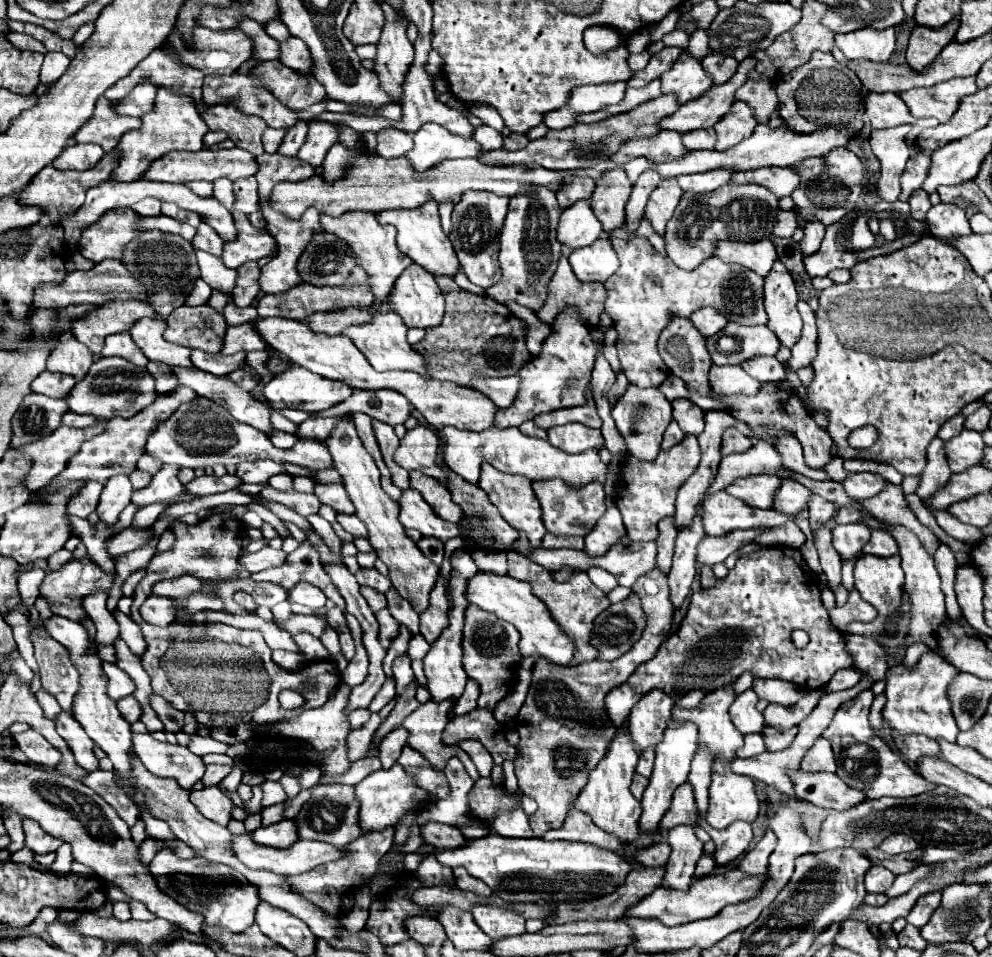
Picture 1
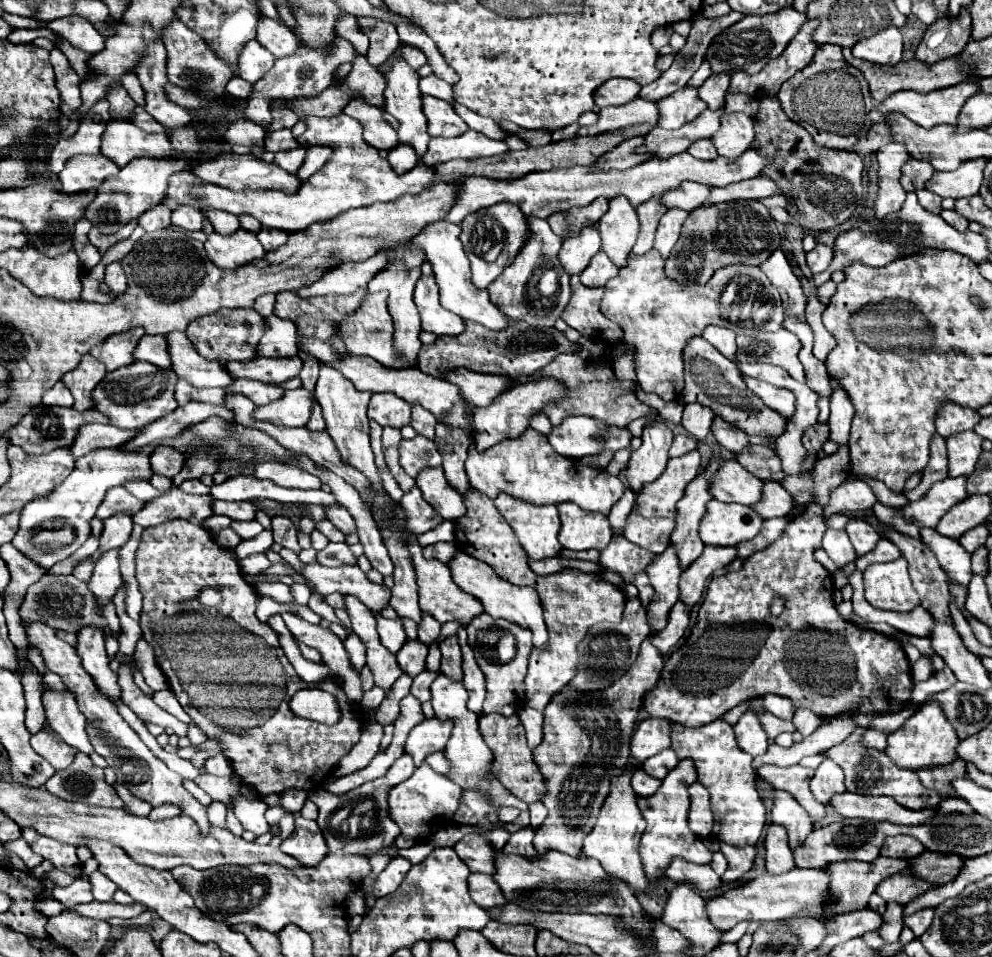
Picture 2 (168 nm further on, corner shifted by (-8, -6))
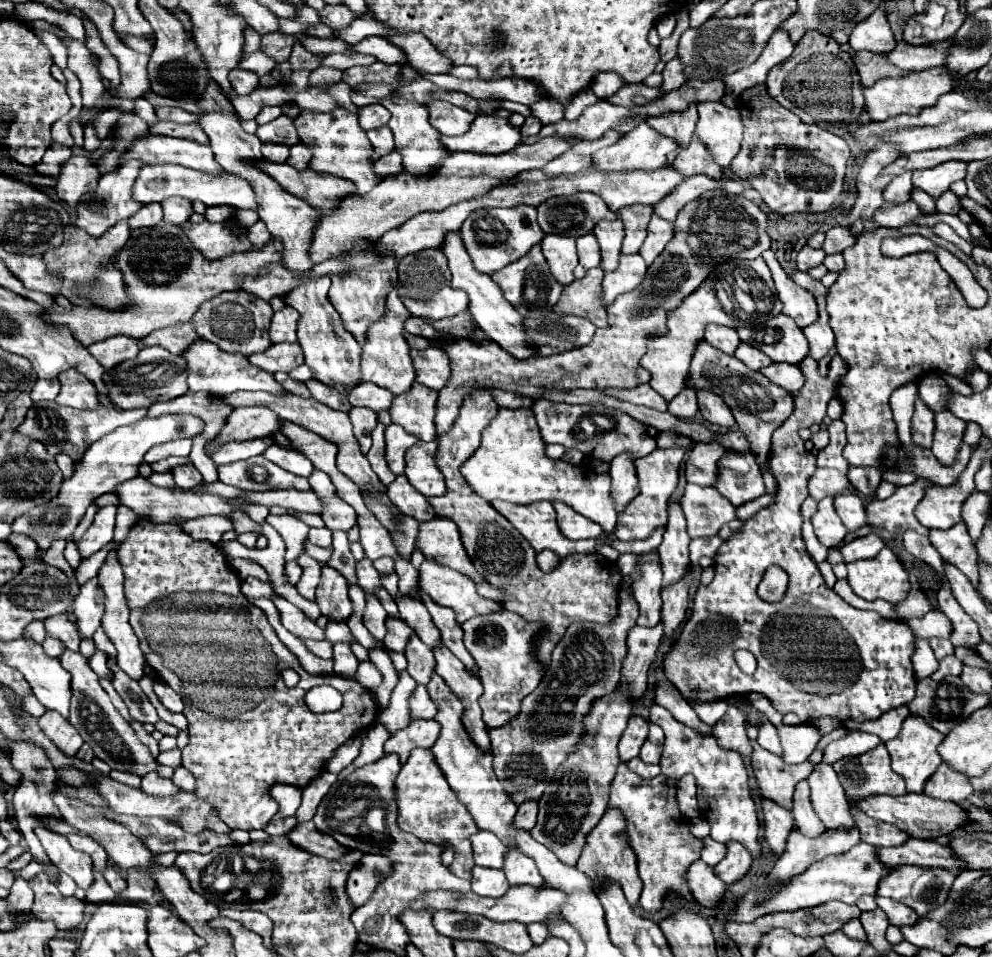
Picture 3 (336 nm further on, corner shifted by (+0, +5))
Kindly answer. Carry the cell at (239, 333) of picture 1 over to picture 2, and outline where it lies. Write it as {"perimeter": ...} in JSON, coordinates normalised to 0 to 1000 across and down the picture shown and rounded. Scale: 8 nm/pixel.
{"perimeter":[[[270,330],[266,336],[266,349],[258,364],[260,372],[298,372],[300,370],[300,349],[292,334],[280,330]]]}

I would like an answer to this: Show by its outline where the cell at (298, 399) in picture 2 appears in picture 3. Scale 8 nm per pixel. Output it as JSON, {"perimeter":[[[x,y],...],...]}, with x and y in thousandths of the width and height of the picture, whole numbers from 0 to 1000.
{"perimeter":[[[240,425],[230,436],[228,444],[220,455],[220,463],[226,461],[250,461],[258,457],[268,457],[278,452],[282,446],[282,436],[268,425]]]}

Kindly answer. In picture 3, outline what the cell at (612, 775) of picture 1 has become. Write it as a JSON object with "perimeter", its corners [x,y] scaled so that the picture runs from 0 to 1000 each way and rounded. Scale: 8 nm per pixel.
{"perimeter":[[[613,845],[609,850],[609,854],[605,856],[603,864],[599,864],[599,868],[595,868],[593,877],[591,877],[591,885],[587,887],[587,893],[581,902],[581,908],[587,910],[595,921],[599,918],[613,918],[613,921],[621,921],[633,944],[637,948],[643,946],[643,937],[645,937],[645,931],[647,931],[647,921],[643,916],[643,908],[641,908],[641,893],[637,889],[637,885],[631,881],[631,873],[629,873],[629,854],[623,845]]]}

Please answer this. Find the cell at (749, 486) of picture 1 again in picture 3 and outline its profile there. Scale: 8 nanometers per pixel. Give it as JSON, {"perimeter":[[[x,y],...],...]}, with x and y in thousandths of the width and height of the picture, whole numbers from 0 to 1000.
{"perimeter":[[[724,461],[718,463],[700,463],[692,480],[692,503],[702,507],[720,507],[722,503],[722,484],[730,475],[730,467]]]}

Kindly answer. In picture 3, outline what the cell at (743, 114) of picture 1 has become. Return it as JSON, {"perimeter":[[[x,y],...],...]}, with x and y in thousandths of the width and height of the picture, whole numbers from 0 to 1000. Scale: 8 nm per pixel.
{"perimeter":[[[706,108],[704,116],[706,126],[702,143],[714,154],[720,168],[728,177],[734,177],[748,149],[746,116],[742,112],[732,112],[730,108]]]}

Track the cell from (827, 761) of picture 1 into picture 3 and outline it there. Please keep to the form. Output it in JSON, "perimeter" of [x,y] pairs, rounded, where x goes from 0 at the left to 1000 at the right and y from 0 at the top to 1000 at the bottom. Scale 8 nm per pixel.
{"perimeter":[[[827,797],[815,812],[817,818],[817,837],[831,860],[833,866],[859,866],[861,856],[857,850],[857,837],[845,816],[845,810],[841,810],[841,804],[837,799]]]}

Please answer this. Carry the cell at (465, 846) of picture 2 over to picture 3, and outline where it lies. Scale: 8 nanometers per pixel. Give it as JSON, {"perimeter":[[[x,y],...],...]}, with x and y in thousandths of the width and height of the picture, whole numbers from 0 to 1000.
{"perimeter":[[[482,868],[476,877],[476,885],[478,885],[478,902],[480,904],[506,908],[512,885],[500,873],[494,873],[494,868]]]}

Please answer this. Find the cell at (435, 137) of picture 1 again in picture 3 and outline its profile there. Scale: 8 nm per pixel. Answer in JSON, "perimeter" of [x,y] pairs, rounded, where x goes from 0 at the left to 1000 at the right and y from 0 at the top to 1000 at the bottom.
{"perimeter":[[[482,120],[470,141],[450,143],[450,154],[454,154],[454,158],[502,162],[516,158],[524,147],[524,133],[518,133],[510,122]]]}

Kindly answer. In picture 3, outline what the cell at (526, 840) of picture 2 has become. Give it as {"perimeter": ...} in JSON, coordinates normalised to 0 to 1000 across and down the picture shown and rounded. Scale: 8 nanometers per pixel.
{"perimeter":[[[514,885],[514,893],[510,893],[508,912],[514,925],[536,925],[536,927],[546,925],[546,914],[542,914],[538,900],[526,893],[524,889],[518,889],[518,885]]]}

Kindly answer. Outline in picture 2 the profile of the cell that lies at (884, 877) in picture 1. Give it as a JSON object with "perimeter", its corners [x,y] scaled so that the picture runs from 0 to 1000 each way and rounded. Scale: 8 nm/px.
{"perimeter":[[[905,911],[895,915],[893,920],[887,922],[887,926],[883,928],[883,932],[893,940],[893,943],[905,943],[905,945],[913,945],[917,940],[921,940],[925,934],[931,934],[940,924],[929,922],[927,917],[921,917],[913,911]]]}

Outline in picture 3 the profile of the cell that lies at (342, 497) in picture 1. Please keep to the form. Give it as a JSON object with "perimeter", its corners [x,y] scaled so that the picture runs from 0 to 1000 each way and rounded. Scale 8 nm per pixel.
{"perimeter":[[[264,475],[220,488],[222,503],[244,513],[274,513],[274,511],[313,511],[310,501],[284,492],[284,488]]]}

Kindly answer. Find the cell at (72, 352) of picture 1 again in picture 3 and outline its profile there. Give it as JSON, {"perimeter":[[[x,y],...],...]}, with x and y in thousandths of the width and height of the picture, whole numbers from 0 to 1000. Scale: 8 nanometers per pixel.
{"perimeter":[[[65,388],[58,392],[58,398],[63,402],[56,421],[75,425],[75,427],[97,427],[99,425],[99,413],[97,404],[85,394],[79,392],[79,388]]]}

